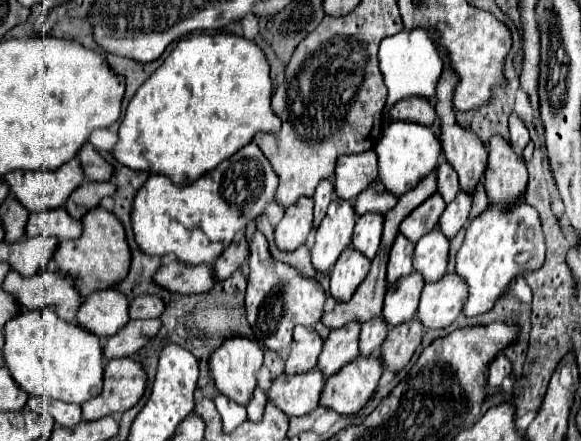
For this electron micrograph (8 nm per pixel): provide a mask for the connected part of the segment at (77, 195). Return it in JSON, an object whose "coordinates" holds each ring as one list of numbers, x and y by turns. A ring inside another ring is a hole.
{"coordinates":[[83,181,79,185,79,189,75,189,71,193,71,197,67,199,65,203,65,209,75,217,75,219,81,219,89,209,97,207,99,201,105,197,105,195,113,195,117,191,117,185,111,183,111,181,105,181,105,183,93,183,93,181]]}

